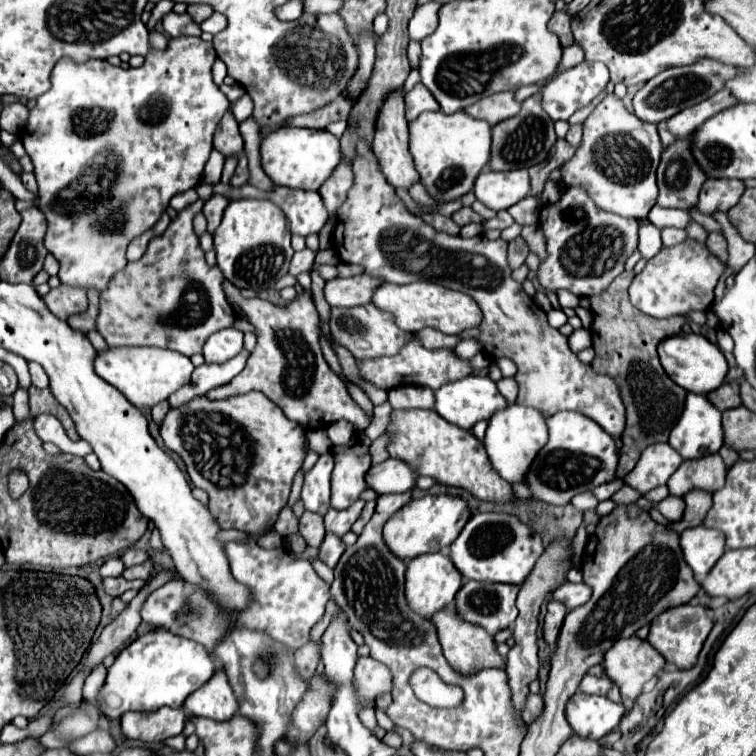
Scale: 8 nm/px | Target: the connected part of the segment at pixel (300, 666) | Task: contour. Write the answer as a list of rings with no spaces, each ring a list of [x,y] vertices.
[[[322,641],[308,643],[308,645],[300,647],[300,649],[294,653],[296,669],[300,671],[300,675],[304,675],[304,679],[310,679],[310,677],[312,677],[314,669],[316,669],[318,663],[320,663],[320,657],[322,657]]]

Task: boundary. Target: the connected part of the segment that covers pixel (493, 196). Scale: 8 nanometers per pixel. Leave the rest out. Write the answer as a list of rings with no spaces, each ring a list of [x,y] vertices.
[[[528,169],[516,171],[482,171],[474,185],[476,199],[494,211],[502,211],[522,201],[530,193]]]

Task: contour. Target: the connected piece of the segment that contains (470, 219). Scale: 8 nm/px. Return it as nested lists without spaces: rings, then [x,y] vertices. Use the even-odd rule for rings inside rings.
[[[462,207],[458,213],[454,213],[452,215],[452,219],[462,227],[462,225],[468,225],[468,223],[484,223],[484,219],[478,215],[478,213],[474,213],[470,207]]]

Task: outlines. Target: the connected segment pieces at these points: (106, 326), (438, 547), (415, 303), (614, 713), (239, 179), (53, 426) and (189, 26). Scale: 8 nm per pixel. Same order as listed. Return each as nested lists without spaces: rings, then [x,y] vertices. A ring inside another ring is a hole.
[[[198,199],[186,209],[182,209],[176,215],[176,219],[172,219],[164,235],[150,241],[144,257],[134,263],[128,263],[124,271],[116,273],[116,279],[110,281],[110,287],[102,291],[98,331],[110,347],[142,347],[142,345],[144,347],[166,347],[166,349],[172,349],[172,351],[178,351],[190,357],[194,353],[202,353],[202,345],[212,333],[232,327],[236,313],[226,301],[226,295],[222,289],[224,275],[218,267],[210,267],[206,263],[204,251],[200,249],[198,237],[192,227],[192,219],[198,211],[202,211],[204,203],[204,200]],[[186,291],[192,297],[182,297]]]
[[[424,495],[420,499],[412,499],[408,505],[404,505],[396,515],[388,519],[384,525],[384,541],[392,549],[394,555],[400,559],[412,559],[424,553],[436,553],[444,551],[452,545],[452,541],[460,535],[464,523],[470,519],[470,507],[466,499],[458,495]]]
[[[418,281],[418,283],[410,283],[410,285],[390,285],[390,283],[386,285],[384,283],[374,291],[372,305],[394,315],[394,323],[402,331],[408,331],[408,333],[418,333],[424,327],[434,327],[442,333],[456,335],[464,329],[480,325],[480,321],[482,321],[480,307],[468,295],[464,295],[460,291],[452,291],[438,283],[428,283],[428,281]]]
[[[578,691],[566,705],[566,719],[576,735],[600,739],[618,727],[624,711],[622,703],[614,703],[606,695]]]
[[[242,153],[240,157],[238,157],[238,167],[236,167],[236,173],[234,173],[234,177],[232,177],[232,187],[240,187],[240,185],[244,185],[248,181],[248,159],[246,159],[246,155]]]
[[[46,413],[44,415],[38,415],[34,419],[34,431],[36,431],[36,435],[42,441],[50,441],[50,443],[58,445],[64,453],[78,455],[78,457],[84,457],[84,455],[92,453],[90,443],[86,443],[86,441],[72,441],[66,435],[62,423],[56,417],[52,417],[52,415],[46,415]]]
[[[170,11],[168,15],[164,15],[162,19],[162,27],[164,27],[164,33],[168,37],[180,37],[180,35],[200,35],[200,27],[192,21],[192,17],[188,13],[184,15],[178,15],[174,11]]]

